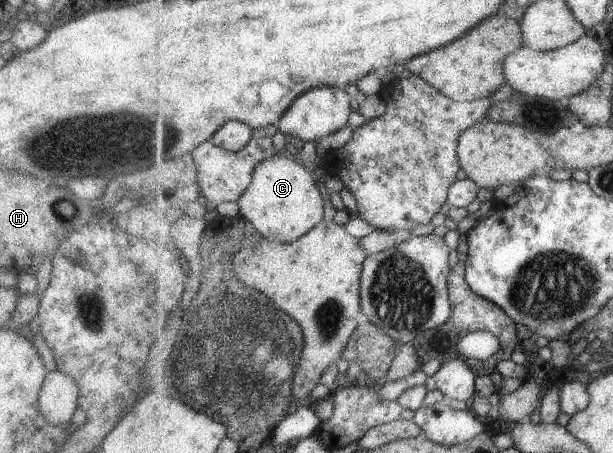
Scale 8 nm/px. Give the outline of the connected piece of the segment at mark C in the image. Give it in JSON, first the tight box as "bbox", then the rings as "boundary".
{"bbox":[237,153,325,242],"boundary":[[[279,153],[261,161],[255,169],[253,184],[237,202],[239,215],[249,220],[271,242],[295,242],[323,221],[325,214],[325,202],[313,175],[314,167]]]}

